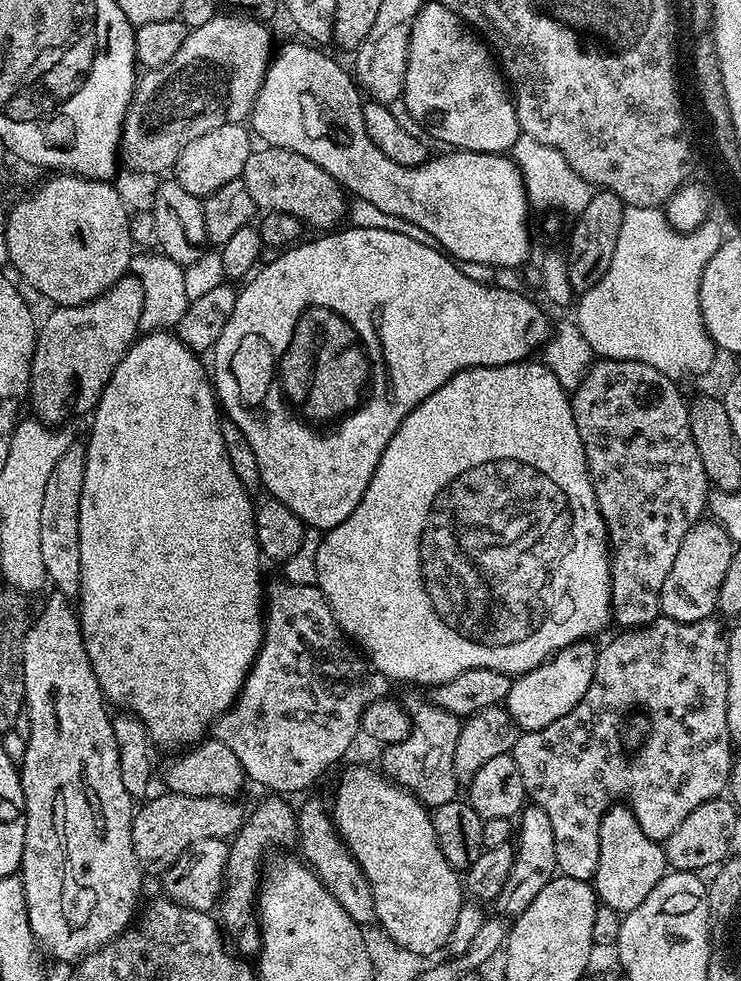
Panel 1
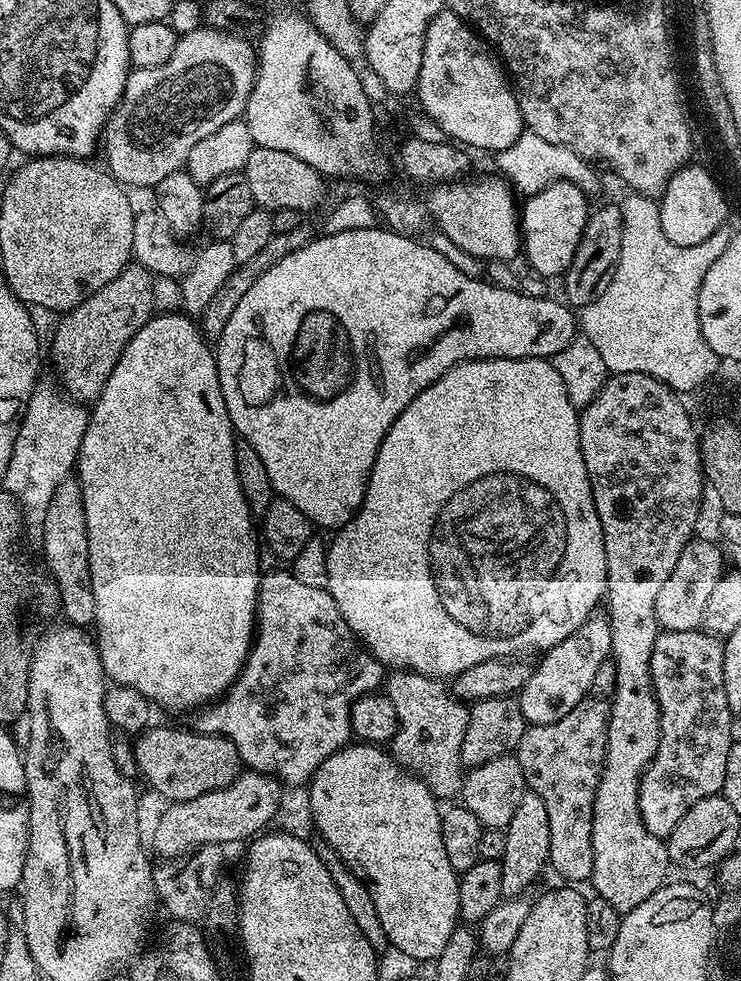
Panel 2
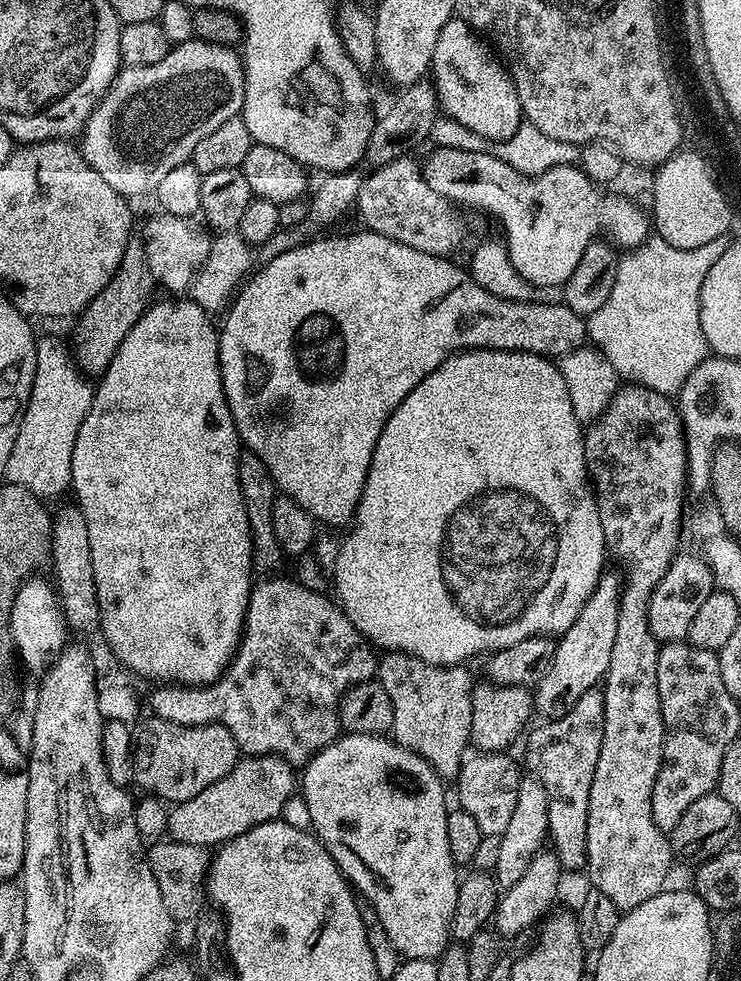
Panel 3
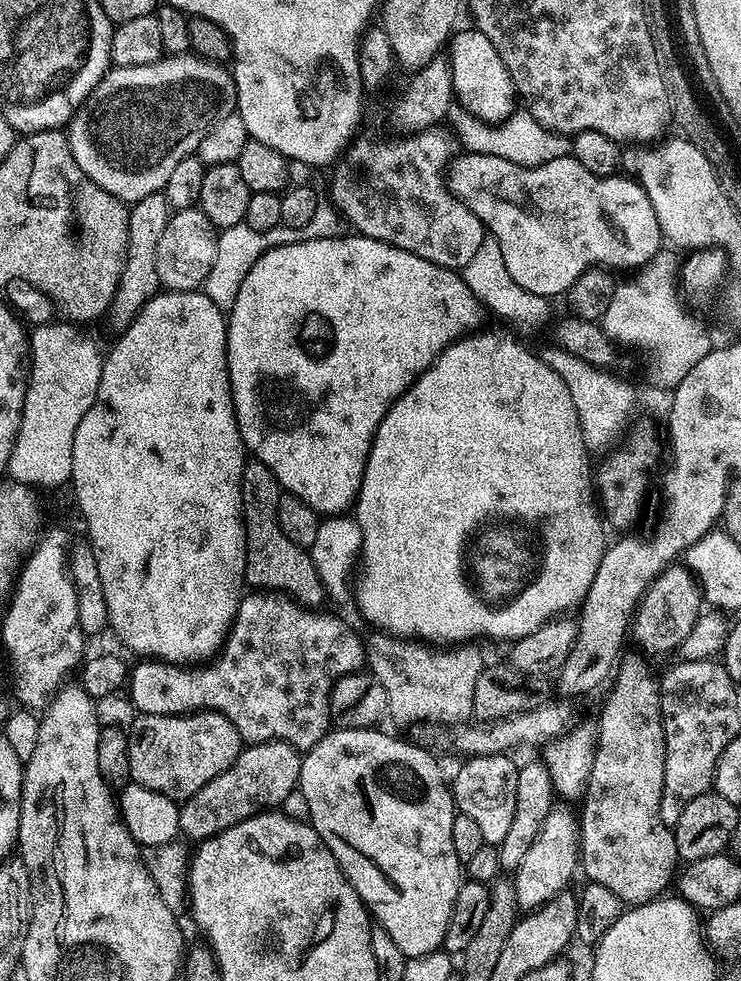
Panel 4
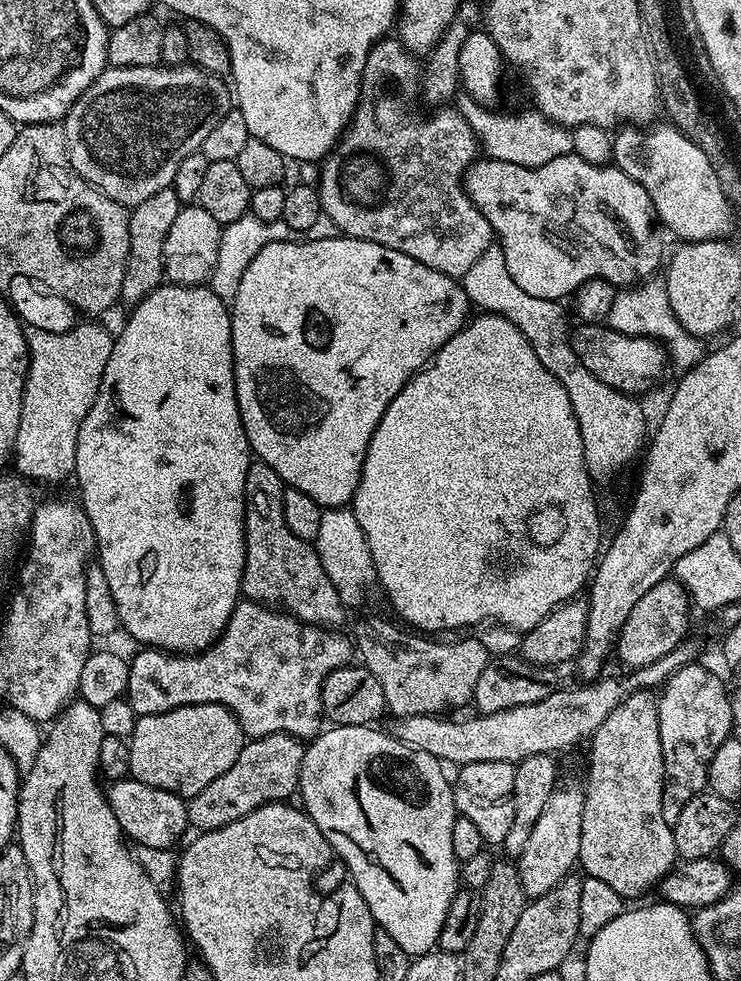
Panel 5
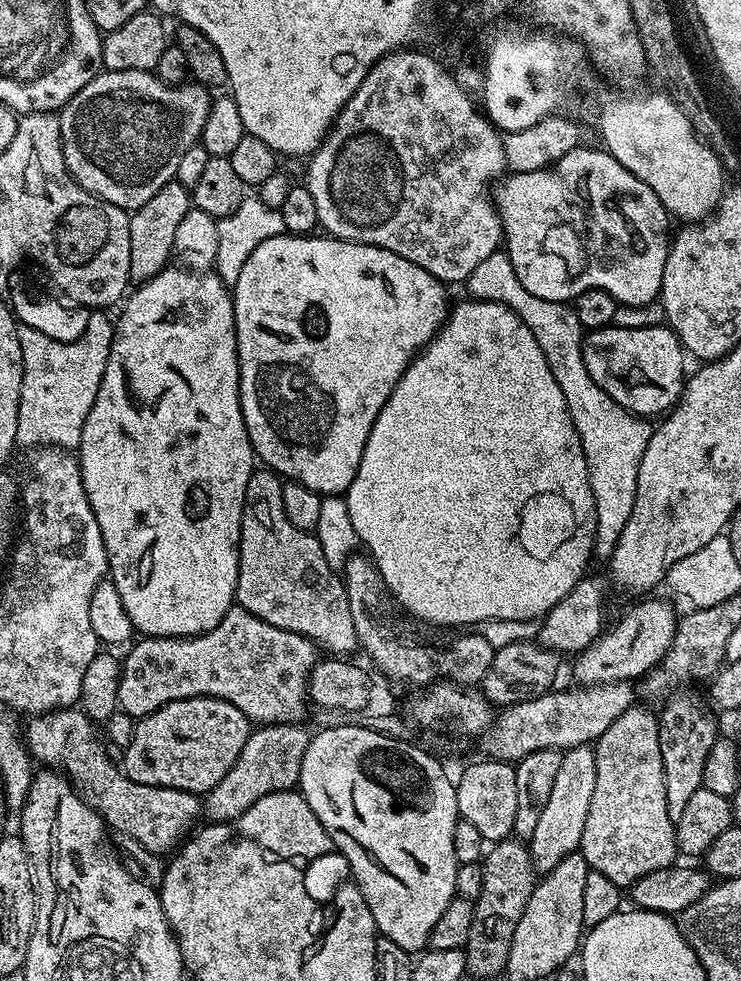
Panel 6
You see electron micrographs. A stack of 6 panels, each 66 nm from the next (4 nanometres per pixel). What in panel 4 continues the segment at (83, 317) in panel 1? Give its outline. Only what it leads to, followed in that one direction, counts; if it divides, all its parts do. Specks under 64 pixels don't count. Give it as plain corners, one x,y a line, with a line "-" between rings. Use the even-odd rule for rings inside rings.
155,192
137,200
129,209
126,262
122,266
122,278
116,287
110,309
112,324
116,327
117,333
127,330
132,325
133,318
142,311
147,300
151,300
161,291
162,285
157,269
158,240
166,229
171,214
168,200
161,192

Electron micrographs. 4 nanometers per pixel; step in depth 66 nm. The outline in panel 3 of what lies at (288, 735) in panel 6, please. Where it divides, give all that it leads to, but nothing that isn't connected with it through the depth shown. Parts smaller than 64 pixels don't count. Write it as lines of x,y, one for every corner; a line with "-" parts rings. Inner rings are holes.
244,756
237,760
234,770
226,774
226,778
218,778
214,786
206,786
202,794
190,798
186,802
175,805
168,814
167,835
178,842
186,842
194,846
219,846
227,840
238,838
238,834
246,834
254,826
262,822
270,822
281,815
280,812
288,804
292,791
297,791
298,776
294,773
293,765
285,762
280,756

